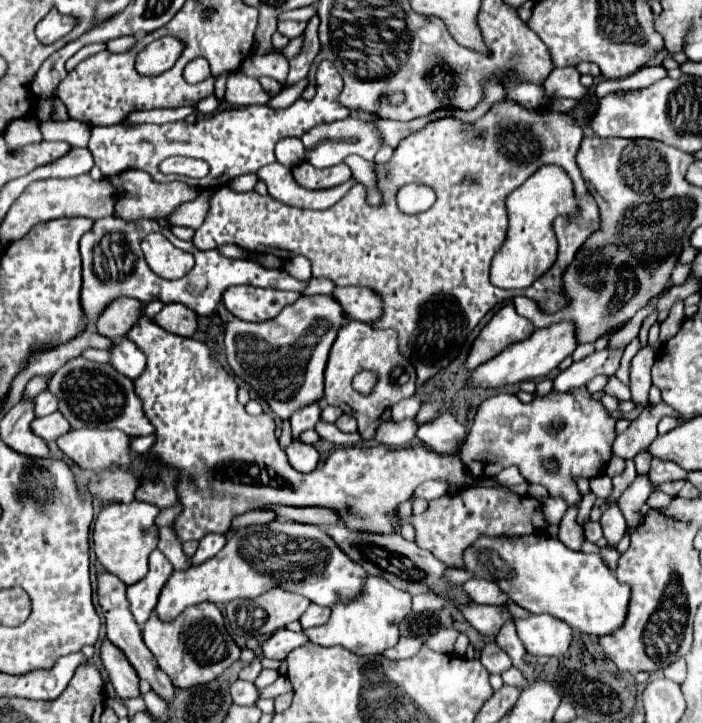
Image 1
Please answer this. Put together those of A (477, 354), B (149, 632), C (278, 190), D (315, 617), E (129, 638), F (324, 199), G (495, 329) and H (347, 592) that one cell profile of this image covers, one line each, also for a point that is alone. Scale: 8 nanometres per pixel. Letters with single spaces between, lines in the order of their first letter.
A G
B
C F
D
E
H

